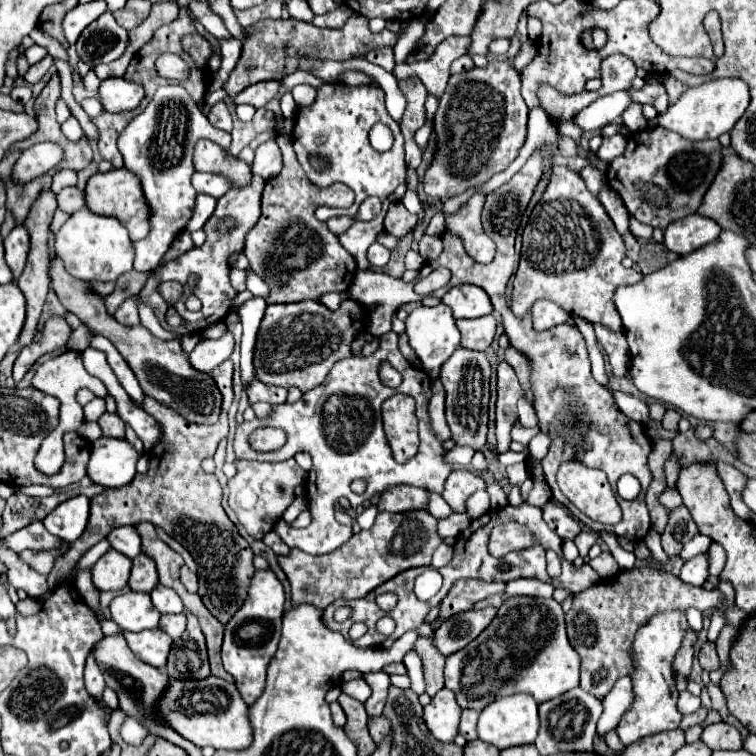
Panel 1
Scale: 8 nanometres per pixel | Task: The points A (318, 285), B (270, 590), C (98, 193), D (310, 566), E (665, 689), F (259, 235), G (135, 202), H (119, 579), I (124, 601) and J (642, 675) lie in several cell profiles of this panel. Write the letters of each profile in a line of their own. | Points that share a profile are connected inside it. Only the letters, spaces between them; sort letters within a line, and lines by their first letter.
A F
B
C G
D
E J
H
I

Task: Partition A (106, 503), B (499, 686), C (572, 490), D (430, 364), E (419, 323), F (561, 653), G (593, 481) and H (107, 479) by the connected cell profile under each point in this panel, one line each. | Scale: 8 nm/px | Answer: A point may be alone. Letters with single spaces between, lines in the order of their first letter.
A
B F
C G
D E
H

